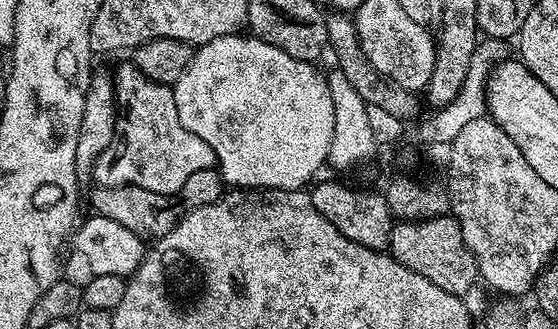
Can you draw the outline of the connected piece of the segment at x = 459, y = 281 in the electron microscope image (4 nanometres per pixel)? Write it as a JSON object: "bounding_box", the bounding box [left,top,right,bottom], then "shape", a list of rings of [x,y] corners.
{"bounding_box":[387,213,479,296],"shape":[[[449,213],[414,223],[394,222],[387,251],[407,269],[427,277],[431,285],[439,285],[439,289],[452,295],[468,296],[469,286],[479,279],[475,257],[463,241],[457,220]]]}

